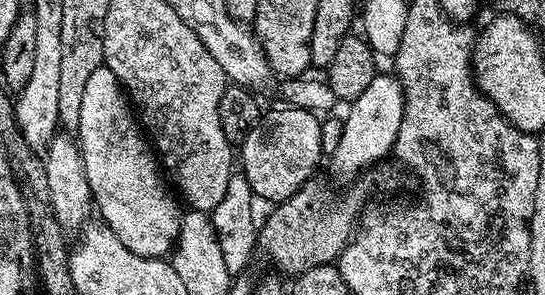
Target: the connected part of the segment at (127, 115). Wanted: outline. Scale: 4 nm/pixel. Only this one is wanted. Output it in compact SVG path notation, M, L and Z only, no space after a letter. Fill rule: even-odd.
M105 64L93 71L85 86L77 142L102 224L108 225L133 255L166 258L179 238L181 205L161 172L123 86Z

